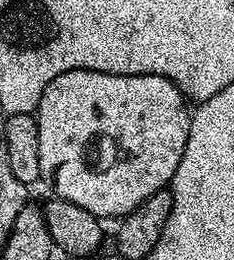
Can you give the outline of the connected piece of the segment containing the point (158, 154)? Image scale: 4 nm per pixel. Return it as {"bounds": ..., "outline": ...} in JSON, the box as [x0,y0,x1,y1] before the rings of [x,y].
{"bounds":[38,70,191,218],"outline":[[[68,70],[60,74],[44,90],[44,94],[38,103],[38,129],[40,130],[40,170],[43,177],[54,183],[53,195],[76,206],[83,207],[94,216],[106,218],[121,218],[127,216],[144,198],[152,198],[152,194],[163,191],[169,185],[171,178],[176,174],[176,166],[180,166],[180,158],[184,158],[184,146],[188,142],[188,130],[190,129],[191,109],[188,101],[182,95],[181,90],[170,80],[162,76],[121,76],[120,74],[104,74],[96,70]]]}

